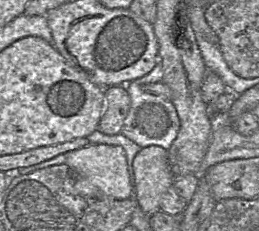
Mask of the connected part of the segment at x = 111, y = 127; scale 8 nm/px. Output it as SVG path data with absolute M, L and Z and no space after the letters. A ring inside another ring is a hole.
M126 86L107 87L104 97L105 107L97 130L106 135L119 134L130 109L130 97Z

